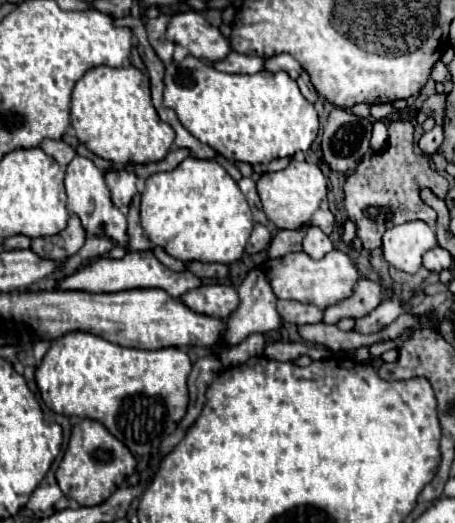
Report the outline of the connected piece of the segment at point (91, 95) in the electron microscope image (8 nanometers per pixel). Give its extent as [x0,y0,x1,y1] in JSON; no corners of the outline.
[71,65,175,165]

